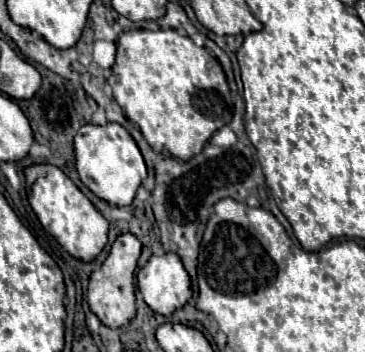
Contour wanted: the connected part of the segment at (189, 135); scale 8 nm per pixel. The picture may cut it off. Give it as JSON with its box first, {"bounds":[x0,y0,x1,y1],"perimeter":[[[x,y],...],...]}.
{"bounds":[108,30,232,160],"perimeter":[[[176,30],[122,32],[116,40],[116,62],[112,66],[108,84],[112,88],[114,100],[124,110],[124,114],[134,124],[138,124],[144,140],[164,156],[190,160],[192,156],[202,152],[204,144],[216,130],[220,130],[232,120],[230,88],[226,84],[226,76],[220,62],[204,48],[196,46],[188,36],[182,36]]]}

